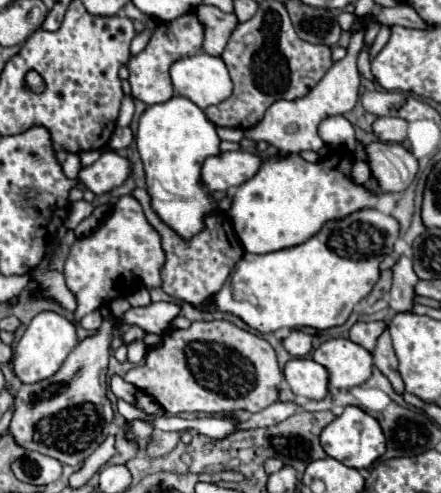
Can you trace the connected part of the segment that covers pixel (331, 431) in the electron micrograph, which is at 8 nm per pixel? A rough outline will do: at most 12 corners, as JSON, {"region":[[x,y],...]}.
{"region":[[354,405],[322,429],[326,455],[354,469],[386,451],[378,421]]}

